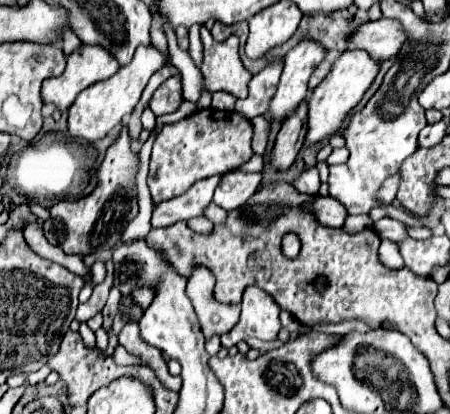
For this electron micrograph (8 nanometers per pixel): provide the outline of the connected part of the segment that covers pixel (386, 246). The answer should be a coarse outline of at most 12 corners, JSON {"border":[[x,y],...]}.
{"border":[[383,238],[383,264],[403,266],[397,242]]}

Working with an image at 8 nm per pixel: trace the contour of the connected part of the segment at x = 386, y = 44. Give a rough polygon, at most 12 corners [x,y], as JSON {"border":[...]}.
{"border":[[399,20],[359,22],[349,34],[353,48],[377,62],[403,46]]}

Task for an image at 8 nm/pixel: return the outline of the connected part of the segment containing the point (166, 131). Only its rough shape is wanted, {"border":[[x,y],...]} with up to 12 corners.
{"border":[[237,112],[165,124],[147,177],[153,203],[253,154]]}

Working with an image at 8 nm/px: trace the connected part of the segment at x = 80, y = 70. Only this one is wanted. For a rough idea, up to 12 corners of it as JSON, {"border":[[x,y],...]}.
{"border":[[101,46],[67,56],[61,76],[41,86],[43,102],[67,112],[87,86],[119,64]]}

